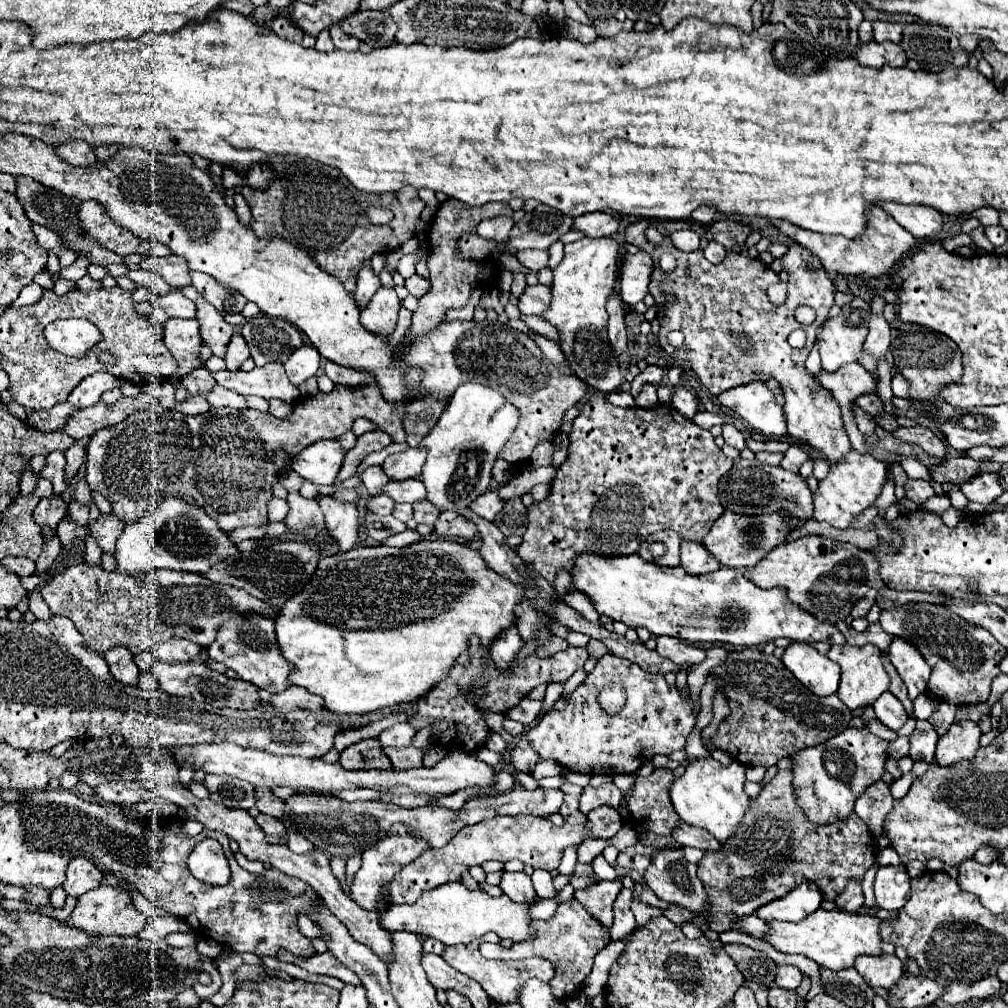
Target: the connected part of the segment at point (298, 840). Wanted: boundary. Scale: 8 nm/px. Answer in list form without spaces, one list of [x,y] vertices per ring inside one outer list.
[[[297,831],[289,833],[287,845],[289,845],[289,849],[295,851],[295,853],[305,853],[305,851],[311,851],[311,849],[313,849],[313,845],[311,845],[301,833],[297,833]]]

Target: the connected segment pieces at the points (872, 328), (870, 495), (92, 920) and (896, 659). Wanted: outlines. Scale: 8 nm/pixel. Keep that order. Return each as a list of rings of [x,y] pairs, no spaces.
[[[875,297],[871,303],[871,321],[869,321],[869,335],[863,343],[863,351],[857,357],[857,363],[873,375],[875,381],[879,381],[877,365],[885,357],[889,343],[891,343],[891,327],[883,317],[883,307],[885,301],[881,297]]]
[[[851,449],[851,455],[845,455],[841,463],[833,463],[829,467],[829,473],[825,479],[819,481],[817,491],[813,493],[813,503],[815,503],[815,519],[817,521],[827,521],[837,529],[847,529],[859,513],[863,513],[867,507],[873,505],[873,501],[879,497],[883,485],[885,485],[885,473],[887,467],[883,461],[863,455],[855,449]]]
[[[101,885],[77,899],[77,907],[73,909],[71,917],[67,919],[67,925],[83,929],[87,933],[97,933],[97,935],[137,935],[147,919],[135,909],[131,893],[121,887],[109,887]]]
[[[893,639],[887,657],[891,659],[893,667],[899,671],[899,677],[907,685],[909,699],[913,701],[927,689],[927,681],[931,675],[931,669],[927,661],[921,657],[921,653],[903,639]]]

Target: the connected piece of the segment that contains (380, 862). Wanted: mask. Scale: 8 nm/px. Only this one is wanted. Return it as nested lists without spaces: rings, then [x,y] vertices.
[[[393,825],[389,829],[389,835],[385,835],[385,839],[379,839],[369,851],[363,853],[363,865],[355,873],[355,881],[351,885],[351,889],[353,889],[351,899],[357,901],[363,909],[375,911],[381,887],[385,883],[389,883],[403,865],[409,865],[413,859],[417,859],[427,849],[431,849],[431,847],[429,847],[429,843],[425,843],[425,839],[417,839],[417,835],[409,835],[409,831],[405,831],[405,827]]]

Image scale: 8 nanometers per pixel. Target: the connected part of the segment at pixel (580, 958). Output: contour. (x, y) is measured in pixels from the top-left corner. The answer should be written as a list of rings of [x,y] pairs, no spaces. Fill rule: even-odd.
[[[569,899],[569,901],[561,903],[557,907],[557,913],[549,921],[535,921],[533,927],[537,931],[535,937],[529,941],[513,943],[511,949],[503,949],[493,943],[481,943],[479,949],[485,957],[491,957],[491,959],[527,959],[527,957],[535,957],[535,955],[549,959],[555,969],[555,977],[549,981],[551,993],[555,999],[565,1001],[581,991],[585,977],[591,973],[593,957],[611,941],[609,933],[605,931],[605,927],[601,927],[601,923],[597,923],[581,907],[581,903],[577,899]],[[565,975],[575,975],[575,977],[565,977]]]

